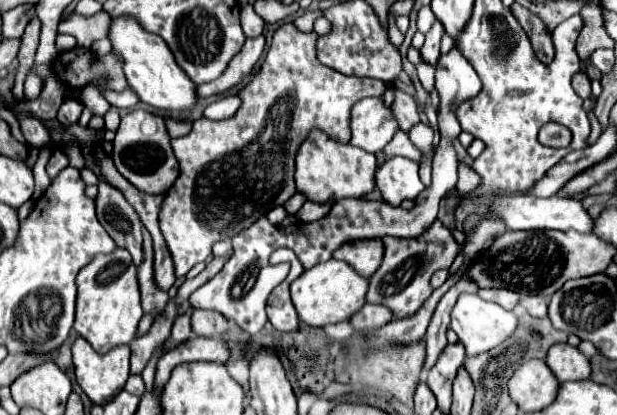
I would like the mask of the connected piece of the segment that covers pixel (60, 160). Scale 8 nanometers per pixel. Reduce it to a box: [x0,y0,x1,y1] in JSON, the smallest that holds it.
[47,148,69,180]

